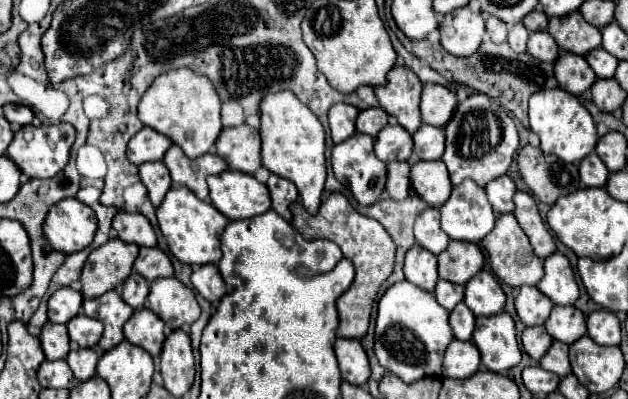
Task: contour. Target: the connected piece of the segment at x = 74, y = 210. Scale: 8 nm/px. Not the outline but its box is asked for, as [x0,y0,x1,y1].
[44,199,96,255]

